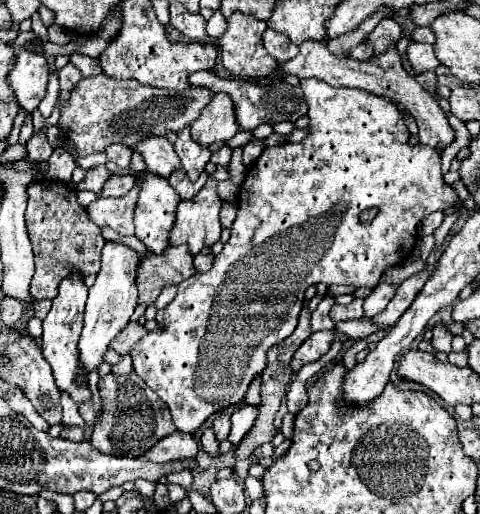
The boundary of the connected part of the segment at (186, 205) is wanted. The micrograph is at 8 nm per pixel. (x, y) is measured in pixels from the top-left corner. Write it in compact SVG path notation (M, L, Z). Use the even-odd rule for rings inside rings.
M208 178L204 188L190 200L182 200L178 204L178 218L170 234L170 244L178 246L186 242L192 254L198 254L206 242L210 246L220 240L220 218L218 212L222 208L222 198L218 194L216 178Z

